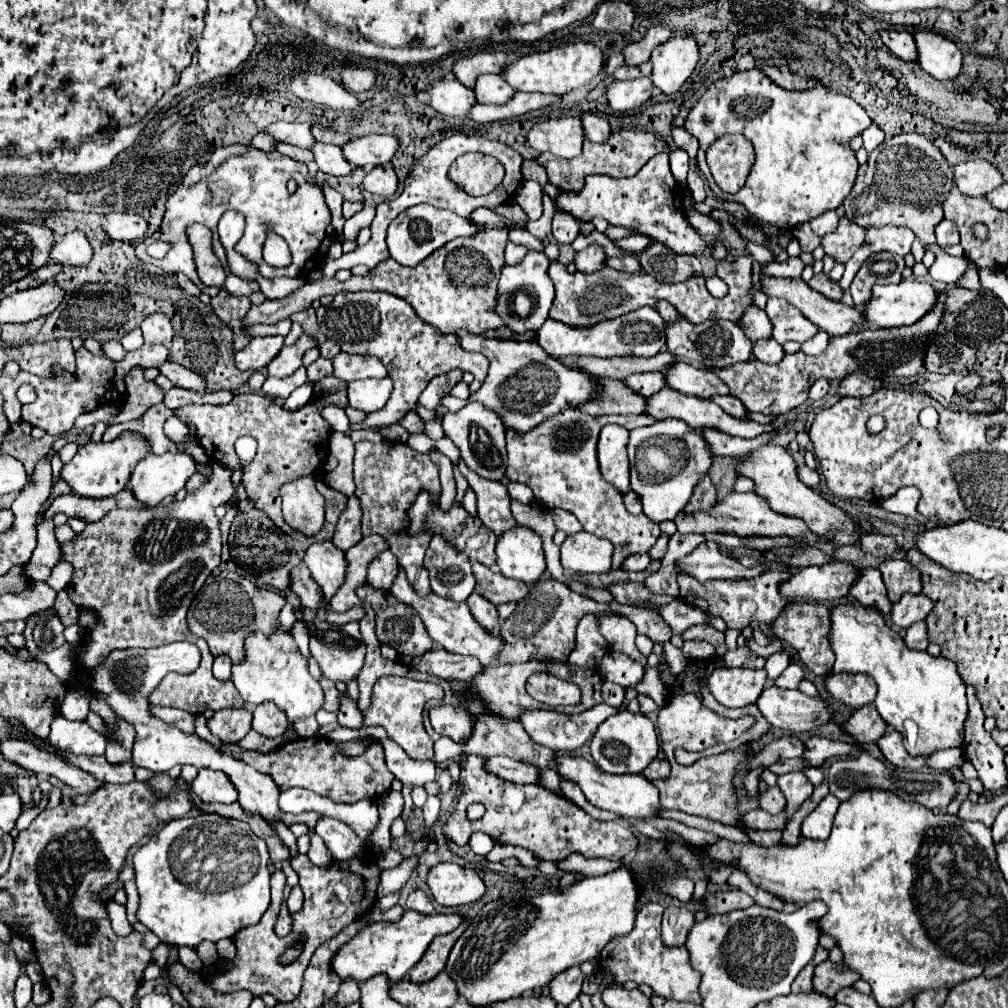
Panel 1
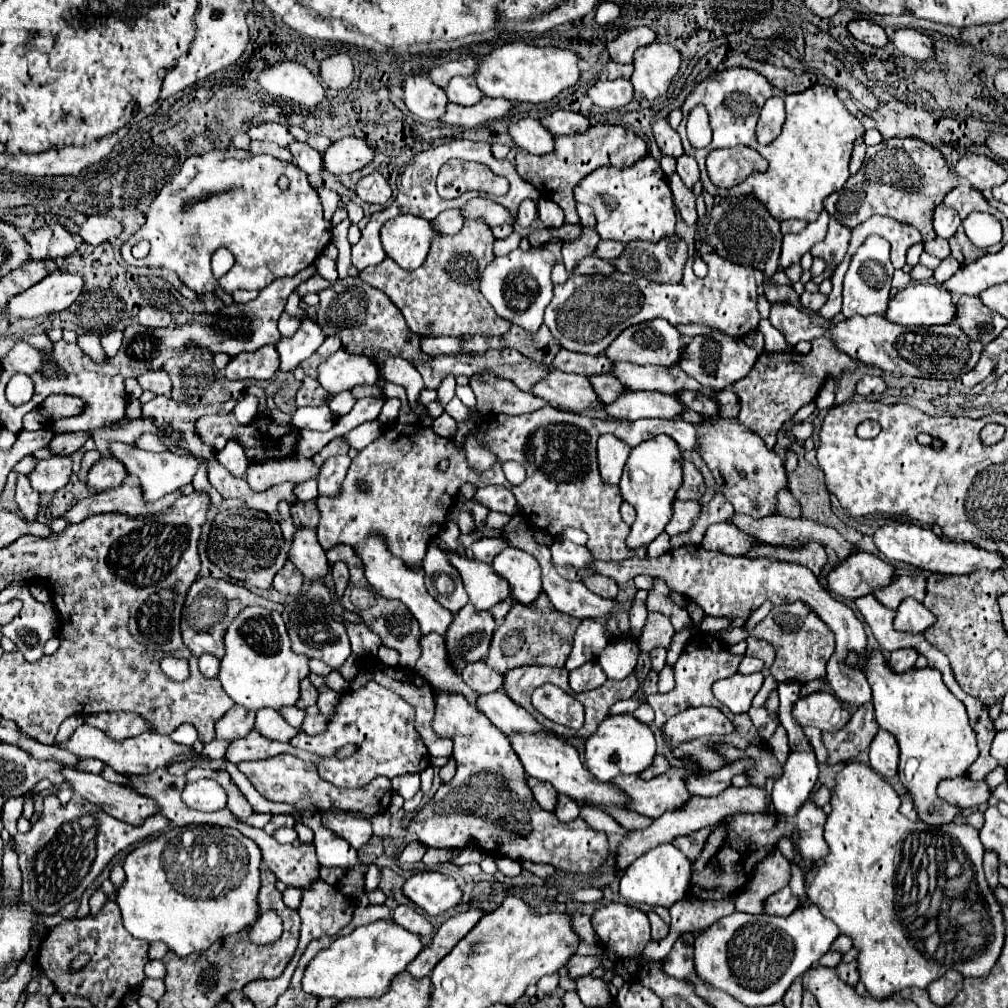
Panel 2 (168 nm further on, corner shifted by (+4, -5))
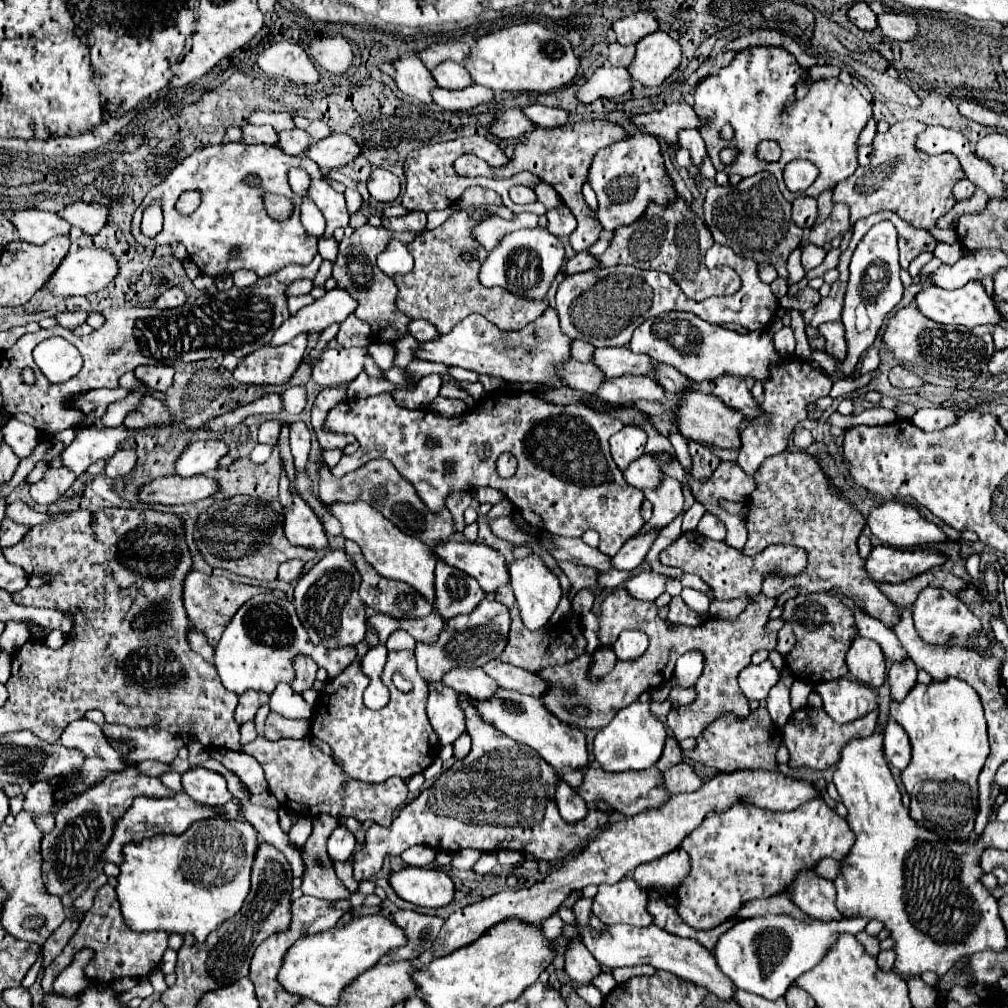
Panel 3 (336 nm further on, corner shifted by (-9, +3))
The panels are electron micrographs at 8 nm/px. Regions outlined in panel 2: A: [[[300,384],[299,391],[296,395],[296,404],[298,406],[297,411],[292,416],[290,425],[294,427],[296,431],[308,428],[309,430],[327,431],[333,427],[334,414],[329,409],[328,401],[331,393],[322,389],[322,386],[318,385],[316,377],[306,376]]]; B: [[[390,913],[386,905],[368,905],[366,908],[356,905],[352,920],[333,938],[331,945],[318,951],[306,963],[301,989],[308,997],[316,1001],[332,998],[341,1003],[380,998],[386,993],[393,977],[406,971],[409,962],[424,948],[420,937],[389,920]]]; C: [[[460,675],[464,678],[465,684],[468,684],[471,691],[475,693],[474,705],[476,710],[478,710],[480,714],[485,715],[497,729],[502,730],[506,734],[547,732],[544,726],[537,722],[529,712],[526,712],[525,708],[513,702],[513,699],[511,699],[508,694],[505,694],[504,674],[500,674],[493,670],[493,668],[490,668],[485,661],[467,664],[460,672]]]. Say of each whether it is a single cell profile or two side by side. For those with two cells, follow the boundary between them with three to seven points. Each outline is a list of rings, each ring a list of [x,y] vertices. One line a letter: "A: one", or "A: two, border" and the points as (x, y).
A: two, border (327, 405), (312, 406), (298, 407)
B: two, border (388, 920), (379, 918), (358, 925), (348, 934), (340, 934), (338, 936)
C: two, border (503, 691), (477, 692), (475, 694)

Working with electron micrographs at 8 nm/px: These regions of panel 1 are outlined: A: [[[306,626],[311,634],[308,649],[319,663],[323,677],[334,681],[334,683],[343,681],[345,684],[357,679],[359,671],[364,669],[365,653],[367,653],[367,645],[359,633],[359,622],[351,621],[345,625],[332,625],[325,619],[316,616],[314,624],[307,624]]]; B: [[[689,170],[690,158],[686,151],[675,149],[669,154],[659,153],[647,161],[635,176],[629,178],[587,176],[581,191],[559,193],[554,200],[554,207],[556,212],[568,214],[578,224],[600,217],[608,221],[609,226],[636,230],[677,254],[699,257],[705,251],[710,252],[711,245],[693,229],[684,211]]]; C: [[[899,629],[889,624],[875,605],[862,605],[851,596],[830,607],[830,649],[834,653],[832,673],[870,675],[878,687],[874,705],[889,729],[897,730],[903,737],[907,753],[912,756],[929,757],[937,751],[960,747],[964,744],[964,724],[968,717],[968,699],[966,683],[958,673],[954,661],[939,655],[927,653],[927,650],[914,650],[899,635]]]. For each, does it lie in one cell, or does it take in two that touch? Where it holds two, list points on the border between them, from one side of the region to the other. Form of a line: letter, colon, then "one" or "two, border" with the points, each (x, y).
A: one
B: two, border (668, 154), (670, 173), (686, 188)
C: one

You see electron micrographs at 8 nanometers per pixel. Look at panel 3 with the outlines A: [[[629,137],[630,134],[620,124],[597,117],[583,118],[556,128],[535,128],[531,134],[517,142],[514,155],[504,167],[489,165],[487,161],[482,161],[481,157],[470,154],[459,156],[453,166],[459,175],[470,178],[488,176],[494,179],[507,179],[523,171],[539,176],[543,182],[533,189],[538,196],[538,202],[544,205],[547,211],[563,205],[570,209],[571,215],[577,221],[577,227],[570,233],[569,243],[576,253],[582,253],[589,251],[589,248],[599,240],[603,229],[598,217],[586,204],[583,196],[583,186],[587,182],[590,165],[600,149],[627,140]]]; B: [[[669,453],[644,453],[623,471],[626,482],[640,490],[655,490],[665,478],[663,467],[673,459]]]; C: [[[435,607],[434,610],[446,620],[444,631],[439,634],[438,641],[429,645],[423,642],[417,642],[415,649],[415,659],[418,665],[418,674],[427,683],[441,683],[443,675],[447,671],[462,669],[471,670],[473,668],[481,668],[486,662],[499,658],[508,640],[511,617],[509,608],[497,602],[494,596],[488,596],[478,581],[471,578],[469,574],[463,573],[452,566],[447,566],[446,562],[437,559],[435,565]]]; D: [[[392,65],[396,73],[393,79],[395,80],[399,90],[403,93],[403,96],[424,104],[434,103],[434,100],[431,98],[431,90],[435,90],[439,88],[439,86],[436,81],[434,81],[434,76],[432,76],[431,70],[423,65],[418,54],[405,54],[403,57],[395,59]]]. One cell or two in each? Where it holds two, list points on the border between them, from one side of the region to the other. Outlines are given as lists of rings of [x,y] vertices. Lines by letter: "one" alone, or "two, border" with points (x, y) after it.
A: two, border (543, 182), (545, 181), (558, 194), (563, 204)
B: one
C: two, border (488, 596), (467, 613), (454, 615), (446, 620)
D: one

